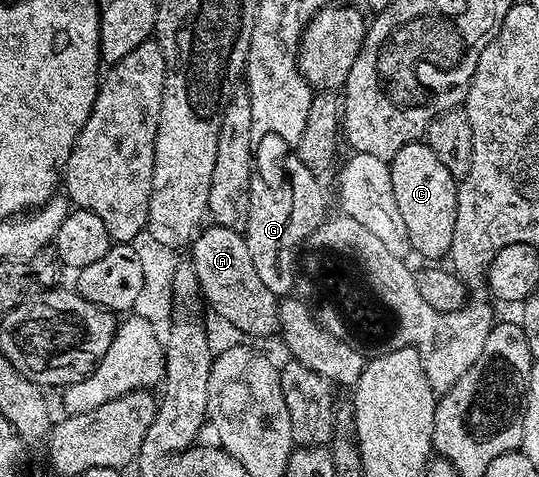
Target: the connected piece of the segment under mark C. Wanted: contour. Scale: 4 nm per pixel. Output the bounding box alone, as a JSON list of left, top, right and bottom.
[389,140,458,260]

